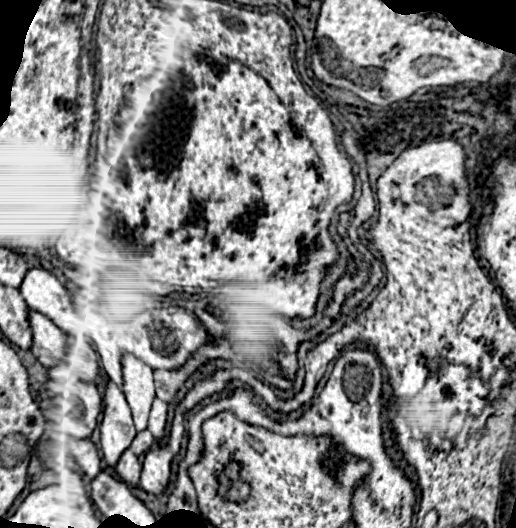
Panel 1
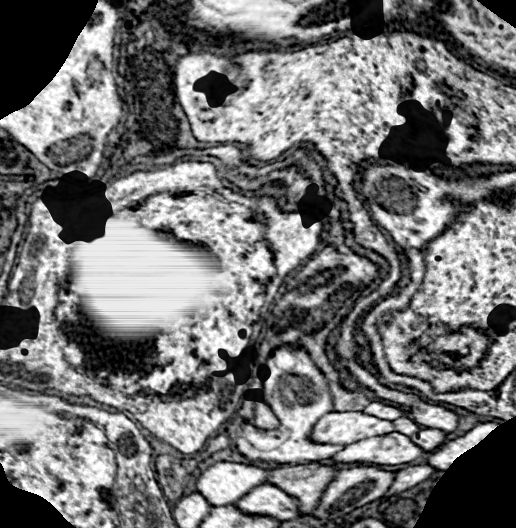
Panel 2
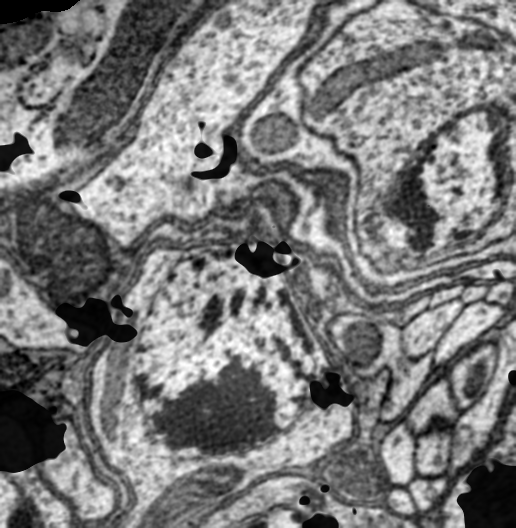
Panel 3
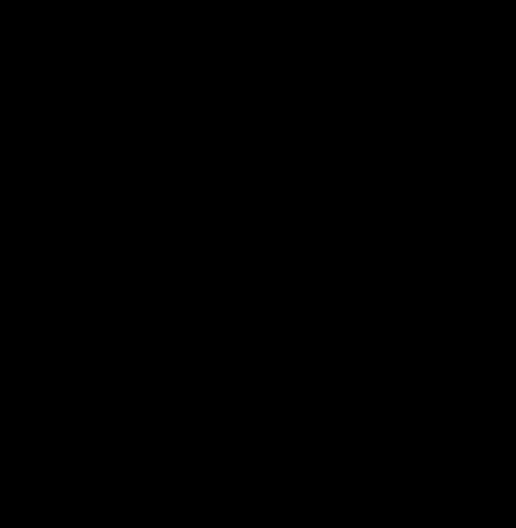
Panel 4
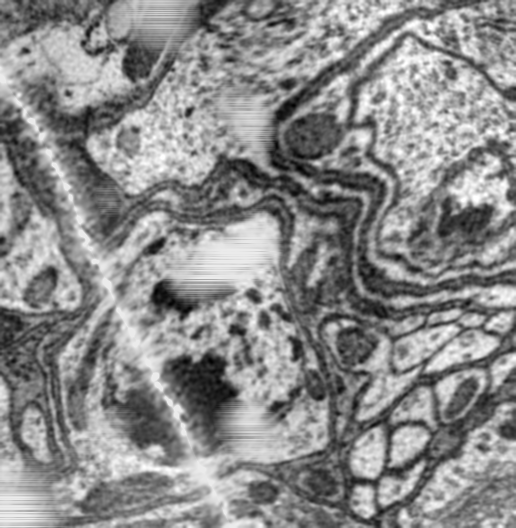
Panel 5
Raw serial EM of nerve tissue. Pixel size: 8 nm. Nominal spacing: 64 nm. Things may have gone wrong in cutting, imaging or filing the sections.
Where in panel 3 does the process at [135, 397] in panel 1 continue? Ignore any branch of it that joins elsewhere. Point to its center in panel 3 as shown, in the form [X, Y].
[423, 334]

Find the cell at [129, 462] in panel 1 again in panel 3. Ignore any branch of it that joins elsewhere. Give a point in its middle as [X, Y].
[502, 292]

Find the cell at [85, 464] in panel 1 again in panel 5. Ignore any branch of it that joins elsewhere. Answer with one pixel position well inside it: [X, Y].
[500, 369]

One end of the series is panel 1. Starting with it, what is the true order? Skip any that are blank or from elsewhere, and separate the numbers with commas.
1, 2, 5, 3

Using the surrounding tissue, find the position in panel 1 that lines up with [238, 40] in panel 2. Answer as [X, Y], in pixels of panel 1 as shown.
[469, 188]

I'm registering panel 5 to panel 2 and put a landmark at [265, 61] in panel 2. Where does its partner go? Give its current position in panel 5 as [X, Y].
[137, 105]

